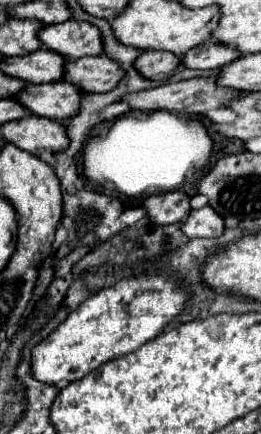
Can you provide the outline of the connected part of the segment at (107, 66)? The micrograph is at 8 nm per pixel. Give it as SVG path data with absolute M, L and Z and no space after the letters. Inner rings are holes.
M107 55L83 57L65 65L63 79L71 81L87 93L107 93L123 79L123 69L119 69L119 63L111 61Z

